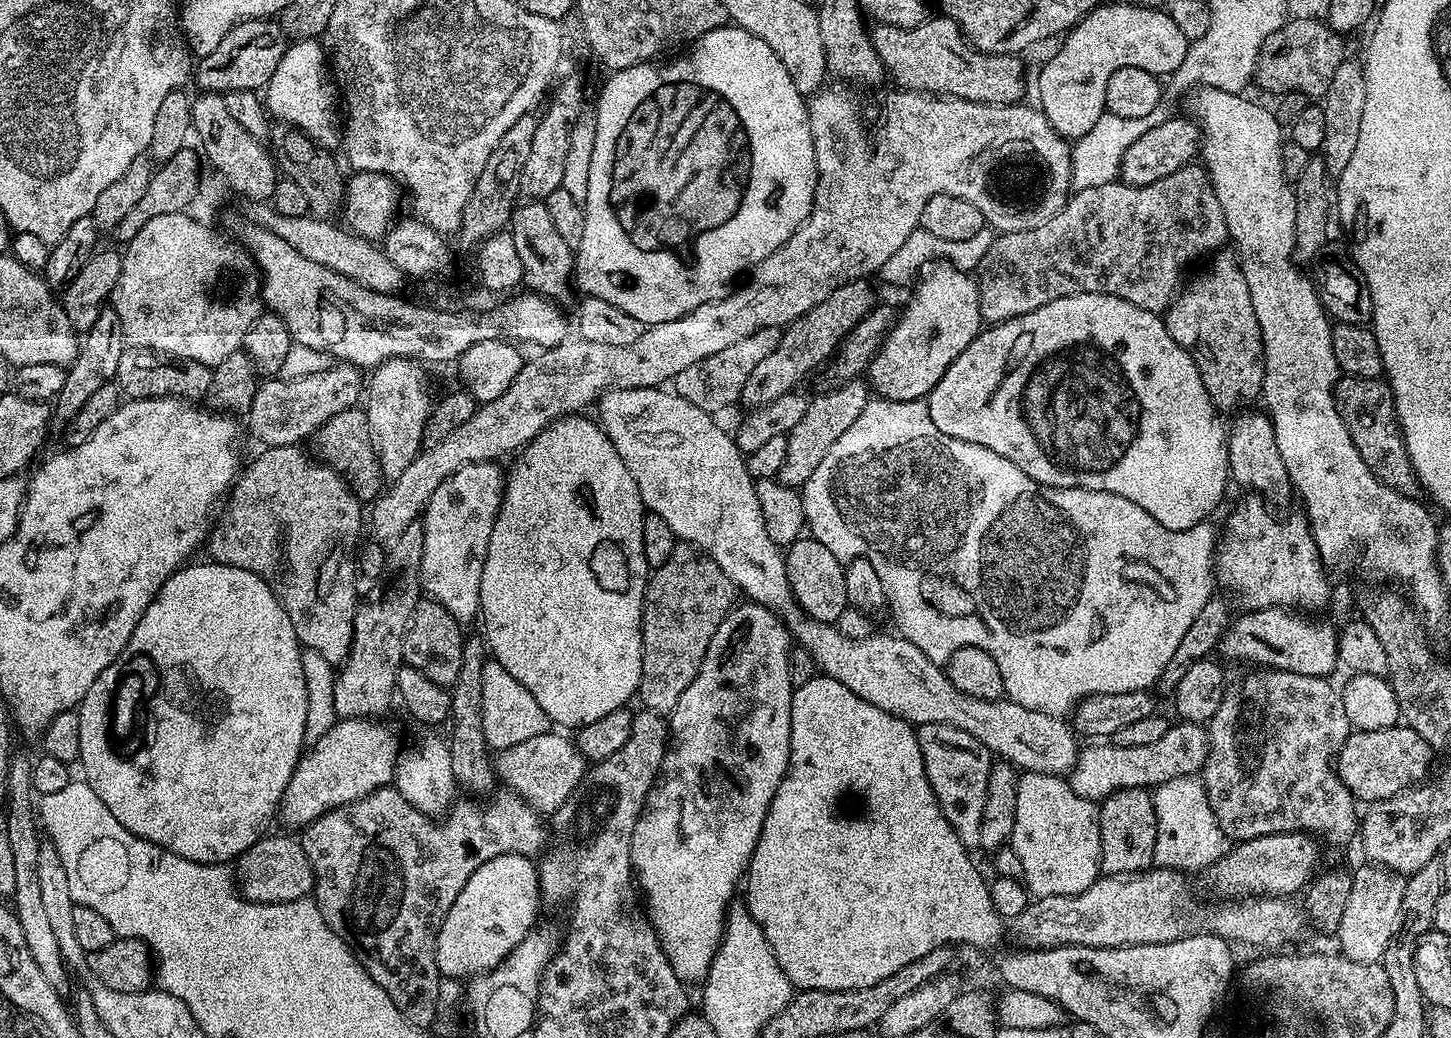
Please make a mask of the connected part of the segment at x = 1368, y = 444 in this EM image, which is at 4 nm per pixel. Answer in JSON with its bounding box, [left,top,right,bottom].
[1336,375,1421,498]

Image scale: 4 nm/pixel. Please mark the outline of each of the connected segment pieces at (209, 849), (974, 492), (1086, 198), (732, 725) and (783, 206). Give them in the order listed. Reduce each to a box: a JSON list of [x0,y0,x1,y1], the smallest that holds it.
[[78,562,306,864],[804,399,1217,718],[978,163,1229,325],[632,602,792,982],[574,26,816,326]]

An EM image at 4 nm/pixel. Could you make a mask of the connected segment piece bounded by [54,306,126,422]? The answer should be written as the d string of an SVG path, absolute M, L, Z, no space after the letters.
M105 306L98 314L98 322L83 337L76 353L76 361L70 366L70 371L64 377L62 390L54 401L54 416L60 420L75 421L82 406L90 400L90 394L102 390L102 386L113 383L116 379L118 362L126 347L122 322L118 322L118 314L112 307Z

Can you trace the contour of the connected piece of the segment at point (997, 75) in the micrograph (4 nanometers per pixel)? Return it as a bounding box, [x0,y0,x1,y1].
[871,14,1024,104]

